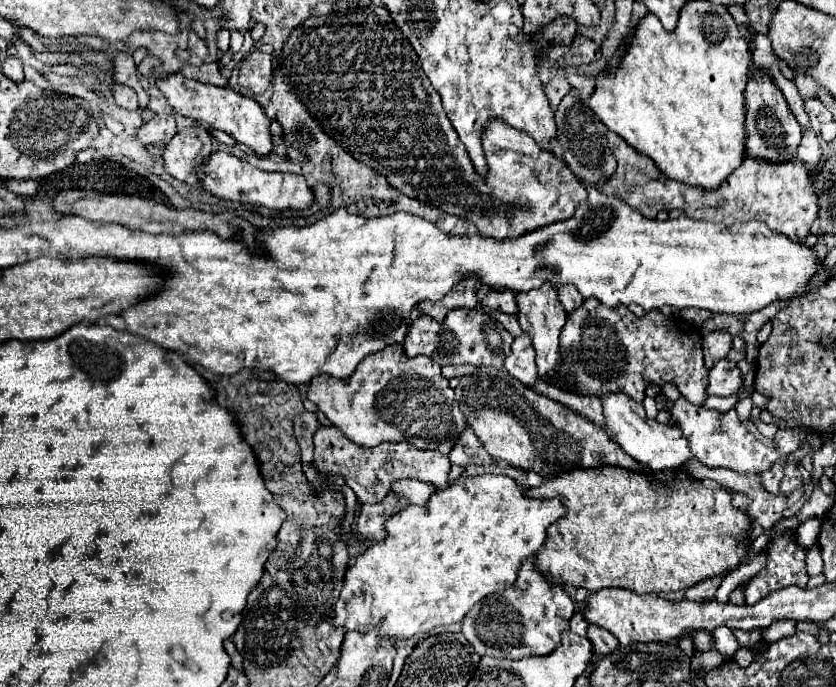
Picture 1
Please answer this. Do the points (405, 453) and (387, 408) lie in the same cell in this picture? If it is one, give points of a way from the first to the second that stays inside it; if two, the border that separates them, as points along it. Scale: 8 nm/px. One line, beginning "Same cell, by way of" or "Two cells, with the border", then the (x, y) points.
Two cells, with the border (334, 426), (340, 429), (350, 441), (364, 447), (375, 447), (383, 442), (408, 441), (408, 443), (414, 444), (418, 449), (434, 450), (448, 455)

